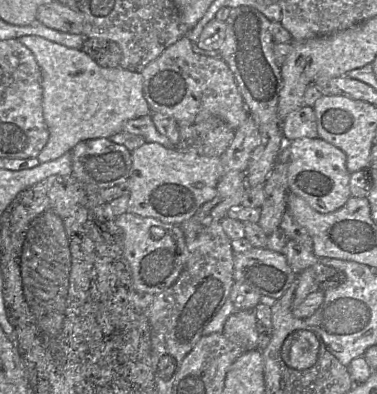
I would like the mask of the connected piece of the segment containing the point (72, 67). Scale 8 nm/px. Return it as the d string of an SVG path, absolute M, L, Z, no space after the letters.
M21 36L17 39L33 54L42 76L42 113L48 129L48 141L37 156L40 163L61 157L81 141L109 138L121 132L124 122L151 114L150 107L143 96L141 73L98 65L85 52L68 48L40 36Z

